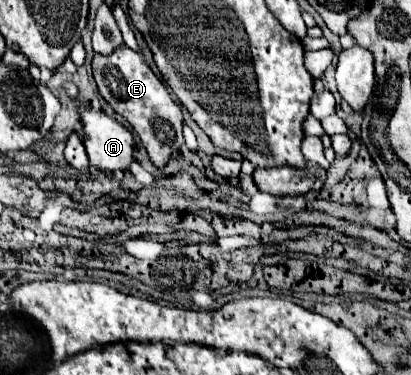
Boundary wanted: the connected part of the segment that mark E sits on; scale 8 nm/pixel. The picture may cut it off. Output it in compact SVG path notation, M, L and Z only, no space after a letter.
M128 46L118 48L118 52L114 52L112 56L94 54L92 70L102 98L112 106L116 114L128 120L128 124L140 136L152 164L162 170L172 154L180 152L180 148L184 146L182 106L168 94L162 80L158 80L156 74L148 68L142 54L130 50Z

